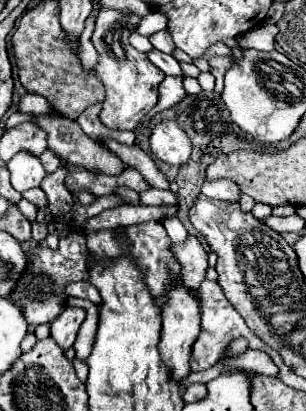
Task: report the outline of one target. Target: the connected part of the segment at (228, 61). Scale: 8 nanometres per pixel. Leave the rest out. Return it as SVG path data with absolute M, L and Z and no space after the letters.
M224 55L224 57L212 57L210 59L210 73L216 77L216 91L222 93L222 79L224 73L228 71L228 67L234 63L232 55Z

